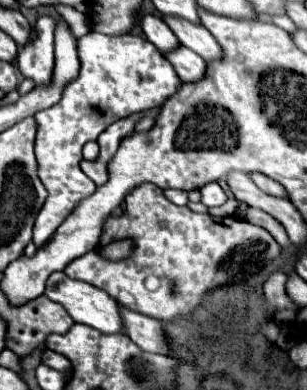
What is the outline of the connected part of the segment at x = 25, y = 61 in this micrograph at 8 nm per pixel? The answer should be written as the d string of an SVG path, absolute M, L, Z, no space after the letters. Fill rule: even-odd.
M39 17L31 43L17 57L21 75L31 79L35 87L47 87L53 81L53 31L55 21L51 17Z

